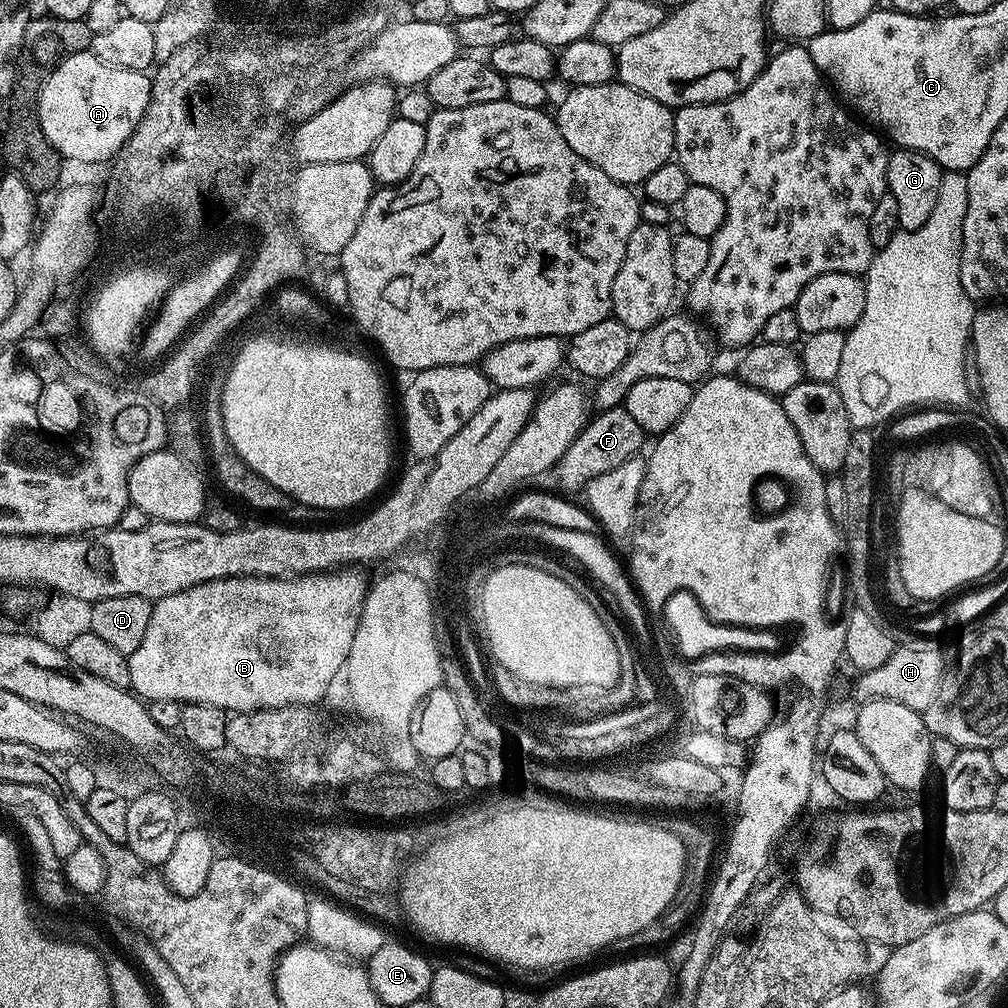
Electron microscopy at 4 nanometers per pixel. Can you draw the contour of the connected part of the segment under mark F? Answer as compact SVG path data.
M623 406L611 408L605 412L597 411L584 425L584 429L574 438L574 442L562 454L560 463L554 469L554 476L560 479L564 488L583 489L591 480L598 480L602 474L615 472L618 466L629 463L632 456L646 440L646 434L630 418L630 414Z

